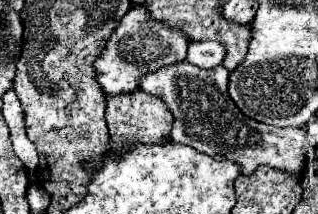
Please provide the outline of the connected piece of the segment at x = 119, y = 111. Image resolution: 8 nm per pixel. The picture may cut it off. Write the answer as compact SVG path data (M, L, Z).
M136 90L136 92L126 92L126 94L112 94L106 100L108 100L106 122L108 122L108 130L110 130L110 140L114 142L114 146L110 148L110 154L116 156L134 142L136 144L170 142L170 130L174 124L174 116L158 96L146 94L144 90Z

